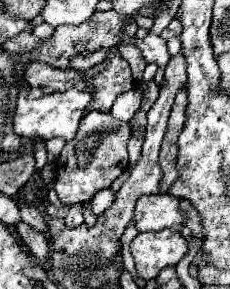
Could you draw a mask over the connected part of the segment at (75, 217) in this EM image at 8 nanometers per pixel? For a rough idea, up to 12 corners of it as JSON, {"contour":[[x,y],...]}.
{"contour":[[73,204],[65,216],[69,228],[81,224],[81,206]]}

